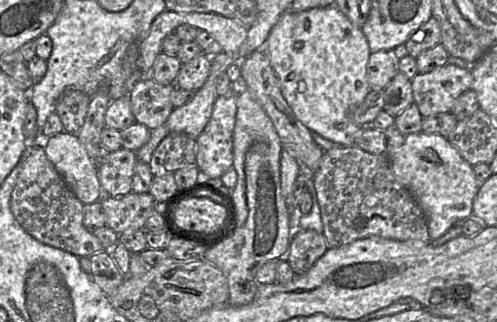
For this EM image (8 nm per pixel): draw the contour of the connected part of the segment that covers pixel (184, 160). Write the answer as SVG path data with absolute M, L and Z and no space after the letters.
M170 132L157 146L149 163L154 177L195 165L196 139L182 132Z

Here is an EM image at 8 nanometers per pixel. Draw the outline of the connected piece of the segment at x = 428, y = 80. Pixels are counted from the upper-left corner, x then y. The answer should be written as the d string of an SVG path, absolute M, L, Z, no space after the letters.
M447 63L431 72L417 74L411 82L414 104L424 118L452 112L457 98L472 89L473 76L470 69Z

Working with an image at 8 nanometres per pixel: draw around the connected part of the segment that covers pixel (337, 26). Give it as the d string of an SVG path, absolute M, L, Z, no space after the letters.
M335 5L298 13L286 11L260 48L267 53L280 81L283 96L295 116L309 130L337 145L354 146L354 141L363 127L353 121L353 112L371 90L367 79L367 64L371 51L362 29L355 27Z

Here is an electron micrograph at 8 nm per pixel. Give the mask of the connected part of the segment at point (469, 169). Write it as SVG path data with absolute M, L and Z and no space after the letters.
M408 134L402 146L386 152L396 181L416 200L427 219L429 237L436 240L454 224L472 217L473 201L481 187L473 166L439 134Z

